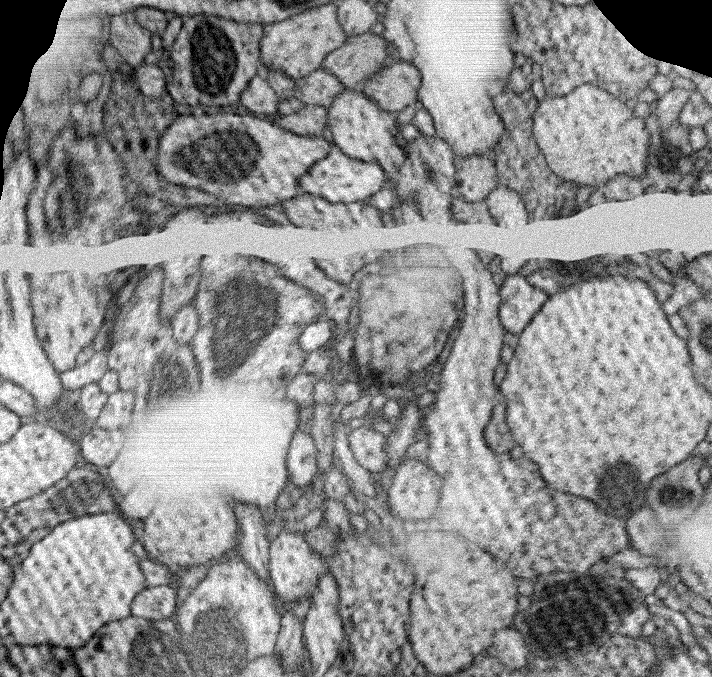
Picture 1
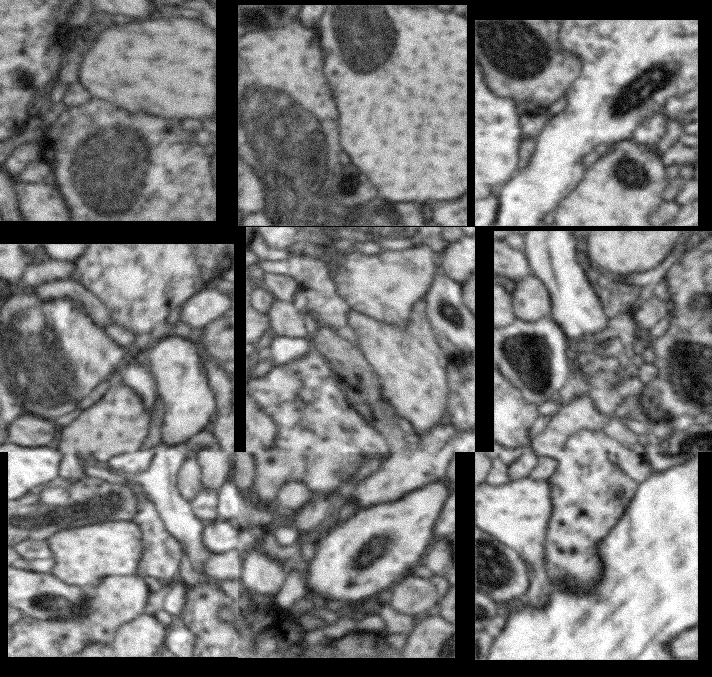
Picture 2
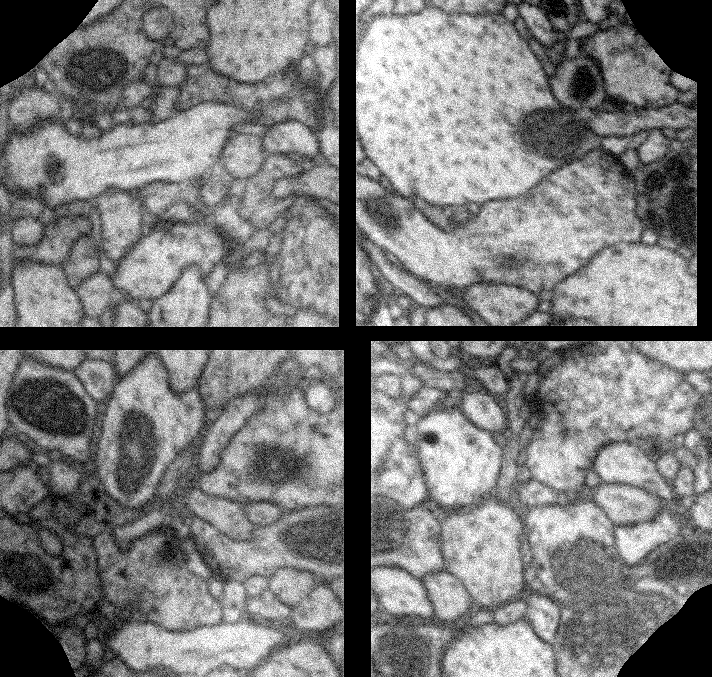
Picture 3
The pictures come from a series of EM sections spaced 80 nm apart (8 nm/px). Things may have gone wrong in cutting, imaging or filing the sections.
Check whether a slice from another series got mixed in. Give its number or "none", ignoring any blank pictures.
none

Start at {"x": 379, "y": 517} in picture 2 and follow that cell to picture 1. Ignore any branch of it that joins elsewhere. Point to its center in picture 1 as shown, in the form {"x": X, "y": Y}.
{"x": 246, "y": 161}

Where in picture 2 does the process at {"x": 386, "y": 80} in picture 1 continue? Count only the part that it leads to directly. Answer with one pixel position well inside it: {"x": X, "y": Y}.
{"x": 580, "y": 413}

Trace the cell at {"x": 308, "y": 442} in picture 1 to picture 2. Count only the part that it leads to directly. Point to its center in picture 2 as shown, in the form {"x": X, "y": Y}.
{"x": 205, "y": 305}

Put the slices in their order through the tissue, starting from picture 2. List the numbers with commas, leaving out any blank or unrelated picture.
2, 3, 1

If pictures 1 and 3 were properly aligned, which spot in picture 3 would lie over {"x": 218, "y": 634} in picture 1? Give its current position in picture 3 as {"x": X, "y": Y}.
{"x": 578, "y": 568}

